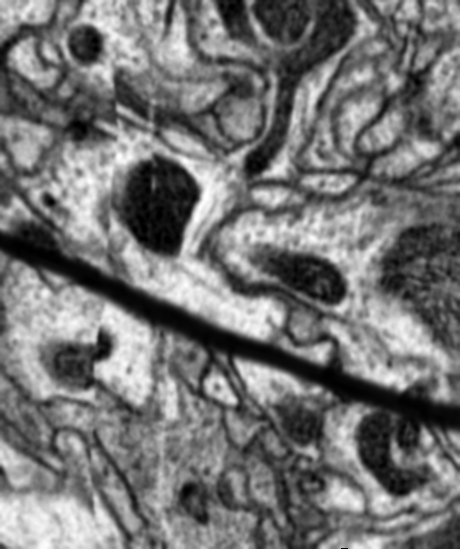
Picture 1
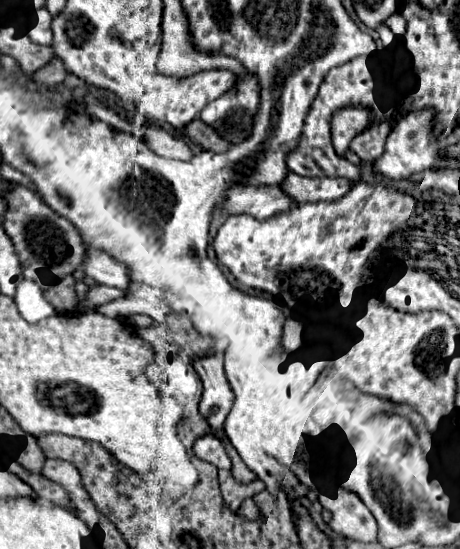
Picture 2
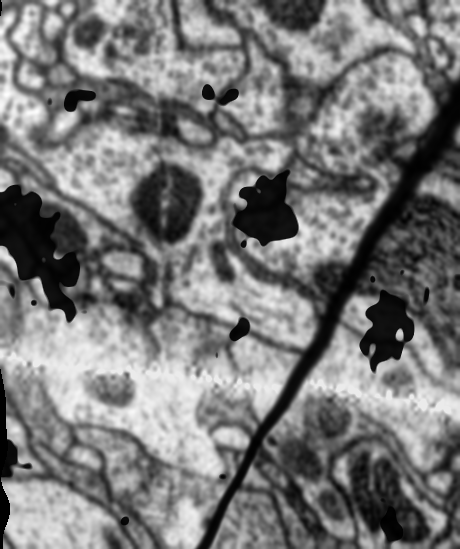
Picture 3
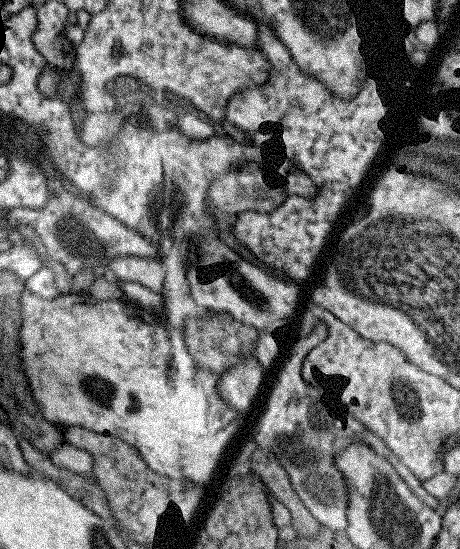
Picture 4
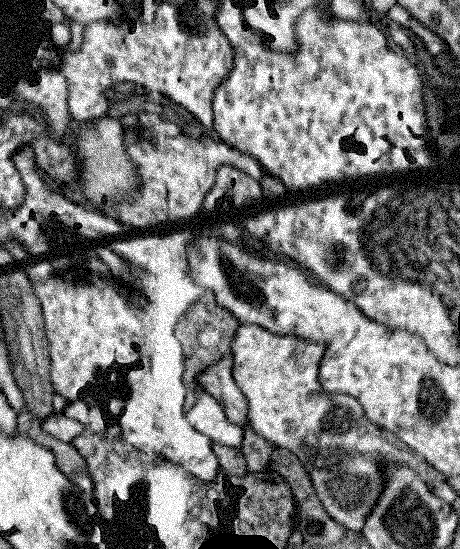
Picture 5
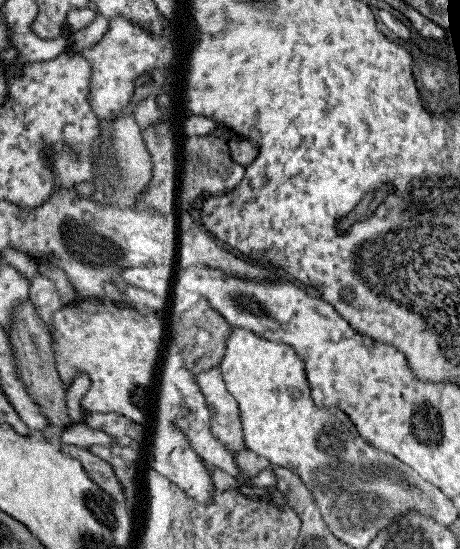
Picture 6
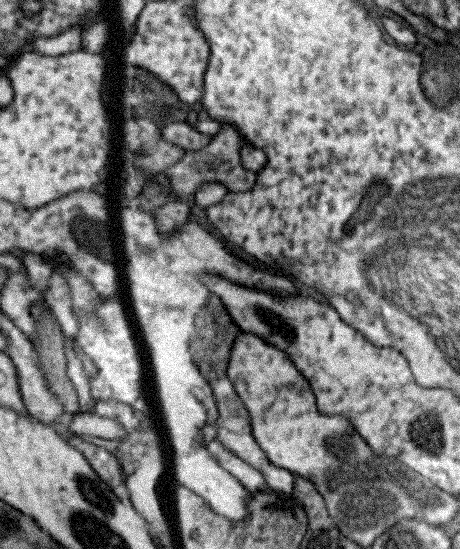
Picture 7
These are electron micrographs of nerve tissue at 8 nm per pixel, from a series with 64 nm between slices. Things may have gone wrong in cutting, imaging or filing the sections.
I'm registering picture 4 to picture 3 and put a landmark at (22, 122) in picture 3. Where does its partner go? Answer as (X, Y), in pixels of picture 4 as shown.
(45, 127)

